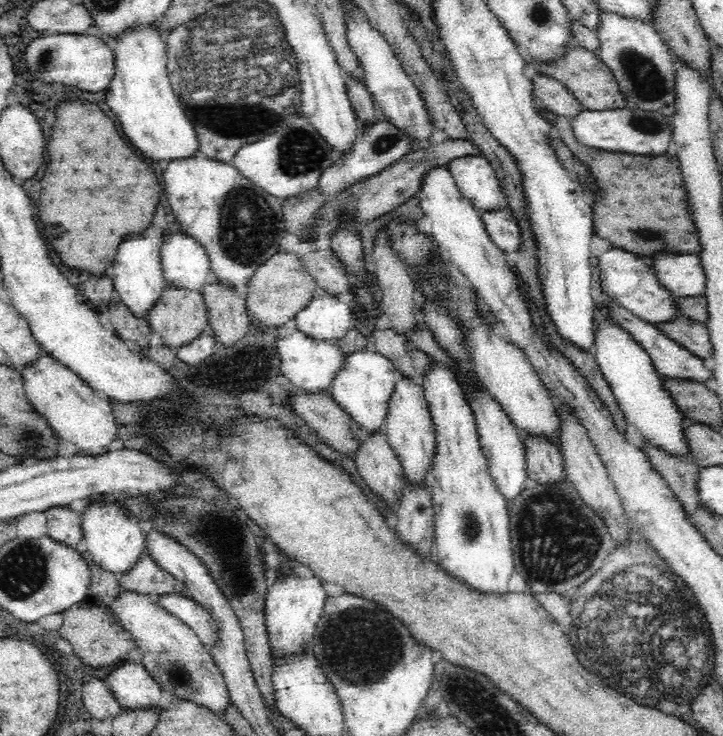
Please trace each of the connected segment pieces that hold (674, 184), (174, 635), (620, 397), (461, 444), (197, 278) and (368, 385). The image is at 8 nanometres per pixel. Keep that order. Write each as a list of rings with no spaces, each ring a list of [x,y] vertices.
[[[542,110],[542,117],[553,125],[560,141],[573,155],[590,167],[605,195],[590,198],[593,207],[595,235],[604,238],[613,247],[640,255],[648,260],[657,253],[672,255],[699,255],[702,248],[701,229],[693,217],[689,204],[688,185],[682,173],[682,162],[678,155],[666,153],[628,154],[625,152],[600,151],[579,143],[573,134],[572,117],[554,115]]]
[[[126,591],[114,600],[110,609],[123,629],[132,635],[136,647],[144,655],[143,665],[163,689],[171,691],[175,698],[192,700],[221,716],[234,706],[225,677],[210,648],[200,641],[193,628],[155,604],[148,594]]]
[[[609,296],[605,300],[594,303],[594,350],[595,359],[600,365],[605,380],[610,385],[613,395],[618,401],[627,424],[634,424],[648,443],[658,447],[660,451],[678,459],[693,459],[692,448],[689,447],[685,428],[691,420],[678,408],[672,392],[666,386],[666,377],[657,371],[646,349],[617,320],[613,320],[610,304],[616,303]]]
[[[430,360],[422,372],[421,386],[431,410],[434,423],[435,448],[429,476],[422,480],[405,480],[402,492],[399,493],[398,536],[407,544],[412,544],[423,556],[431,556],[431,543],[436,544],[436,558],[446,572],[454,574],[460,581],[468,582],[472,589],[480,593],[508,593],[509,581],[514,569],[512,533],[509,521],[509,501],[498,490],[494,479],[490,476],[488,459],[482,452],[477,429],[477,420],[473,408],[466,398],[462,385],[458,383],[452,369],[438,360]]]
[[[191,235],[167,236],[161,248],[162,268],[167,284],[201,290],[212,272],[209,252]]]
[[[358,350],[352,354],[344,355],[342,366],[338,368],[338,372],[334,374],[334,379],[330,384],[330,394],[333,399],[368,433],[378,430],[382,427],[384,431],[383,421],[386,418],[387,401],[390,400],[391,392],[394,392],[395,380],[394,376],[396,368],[389,358],[386,358],[380,352],[369,352],[366,350]]]

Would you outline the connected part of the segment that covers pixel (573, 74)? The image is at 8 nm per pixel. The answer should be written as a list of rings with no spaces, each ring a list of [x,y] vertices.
[[[570,47],[569,54],[558,63],[539,63],[532,61],[531,66],[538,71],[546,73],[546,76],[553,76],[560,80],[566,88],[573,92],[574,97],[580,101],[583,109],[596,109],[598,111],[630,109],[630,101],[626,94],[621,91],[620,85],[610,70],[609,65],[600,60],[596,52],[586,50],[582,47]]]

